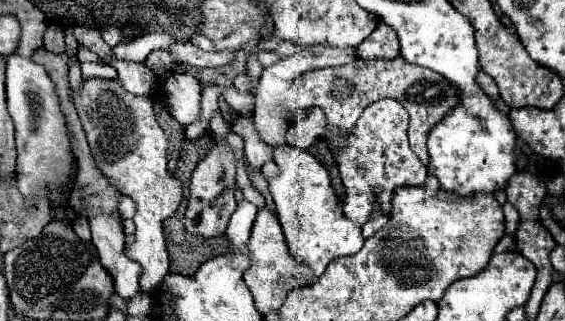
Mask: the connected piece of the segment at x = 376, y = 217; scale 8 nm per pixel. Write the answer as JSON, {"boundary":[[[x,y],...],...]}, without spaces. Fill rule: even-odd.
{"boundary":[[[375,208],[375,212],[371,212],[371,218],[361,226],[363,236],[369,238],[369,236],[371,236],[373,232],[377,232],[385,222],[387,222],[387,214],[385,214],[385,212],[379,212],[379,208]]]}

